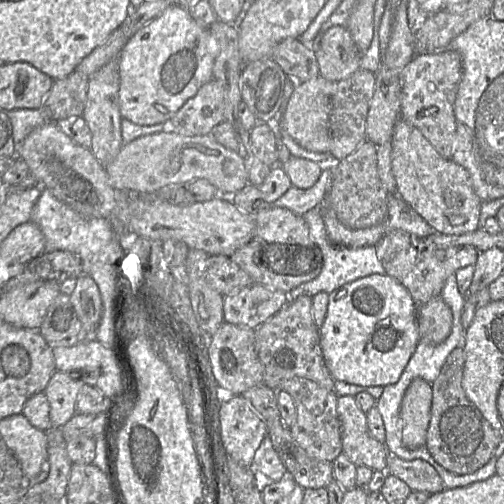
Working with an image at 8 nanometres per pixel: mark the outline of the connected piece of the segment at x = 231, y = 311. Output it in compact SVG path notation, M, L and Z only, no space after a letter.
M253 283L236 293L224 296L224 321L256 329L288 300L289 295L285 292Z

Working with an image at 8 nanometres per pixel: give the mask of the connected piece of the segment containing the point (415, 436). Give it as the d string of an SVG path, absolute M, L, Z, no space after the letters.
M415 378L405 391L400 407L402 444L408 449L426 445L431 418L432 384Z

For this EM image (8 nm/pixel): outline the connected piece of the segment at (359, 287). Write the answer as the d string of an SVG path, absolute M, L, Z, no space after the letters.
M372 274L347 283L328 294L326 317L319 328L320 347L334 380L359 386L386 386L396 383L419 341L416 322L418 304L407 288L387 274Z

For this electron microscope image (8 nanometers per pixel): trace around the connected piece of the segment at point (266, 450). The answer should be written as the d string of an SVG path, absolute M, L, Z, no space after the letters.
M267 436L256 450L250 464L255 486L261 491L265 486L278 481L286 473L286 468Z

